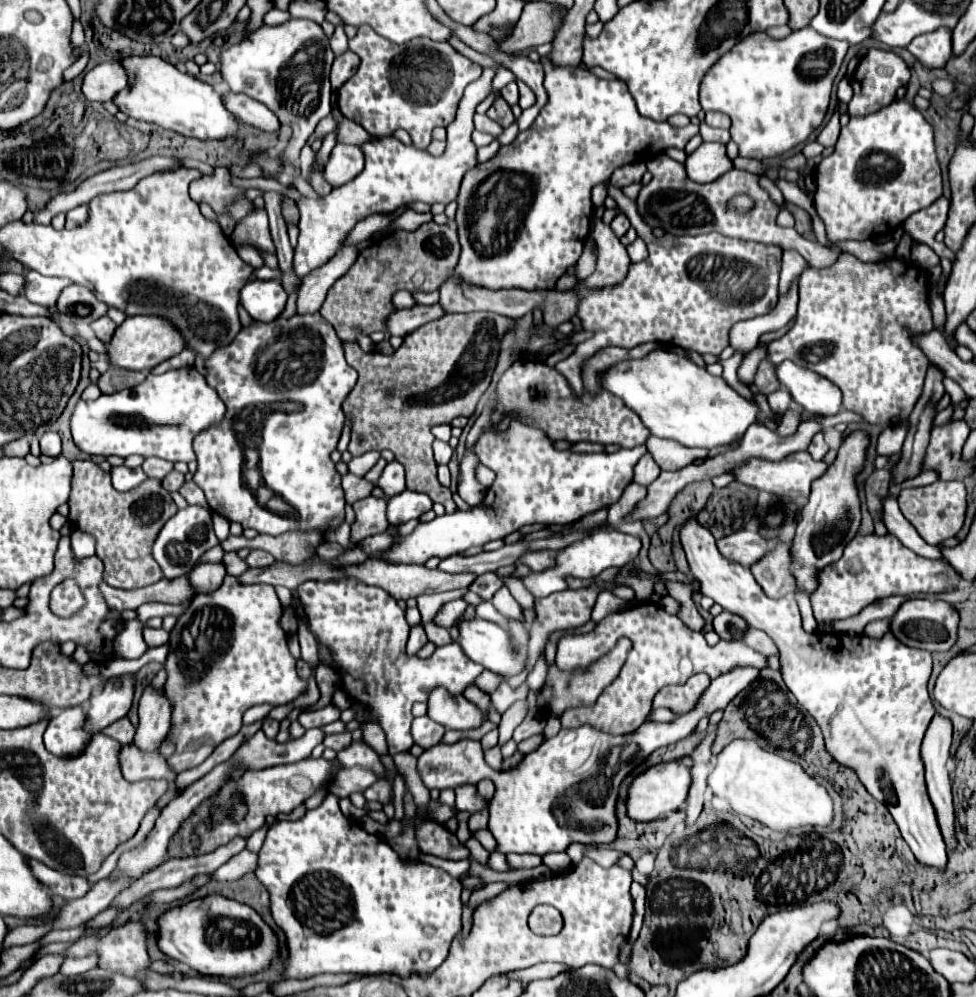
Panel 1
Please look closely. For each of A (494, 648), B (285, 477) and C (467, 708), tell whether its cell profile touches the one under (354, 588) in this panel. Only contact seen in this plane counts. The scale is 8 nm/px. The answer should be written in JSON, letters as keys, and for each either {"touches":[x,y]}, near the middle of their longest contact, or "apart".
{"A":{"touches":[468,656]},"B":"apart","C":{"touches":[445,688]}}

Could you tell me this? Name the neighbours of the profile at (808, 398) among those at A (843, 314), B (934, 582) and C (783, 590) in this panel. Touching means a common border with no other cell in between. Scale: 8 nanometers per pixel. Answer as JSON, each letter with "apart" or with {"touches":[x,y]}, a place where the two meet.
{"A":{"touches":[818,373]},"B":"apart","C":"apart"}

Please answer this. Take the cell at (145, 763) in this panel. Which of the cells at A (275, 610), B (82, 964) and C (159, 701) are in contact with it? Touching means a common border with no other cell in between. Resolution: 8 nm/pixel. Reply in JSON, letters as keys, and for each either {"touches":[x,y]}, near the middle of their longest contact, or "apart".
{"A":{"touches":[170,766]},"B":"apart","C":{"touches":[142,748]}}

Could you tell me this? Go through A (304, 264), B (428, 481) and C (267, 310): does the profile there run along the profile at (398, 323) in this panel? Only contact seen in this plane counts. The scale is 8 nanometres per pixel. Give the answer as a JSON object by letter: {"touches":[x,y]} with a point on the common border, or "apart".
{"A":"apart","B":{"touches":[423,324]},"C":"apart"}

